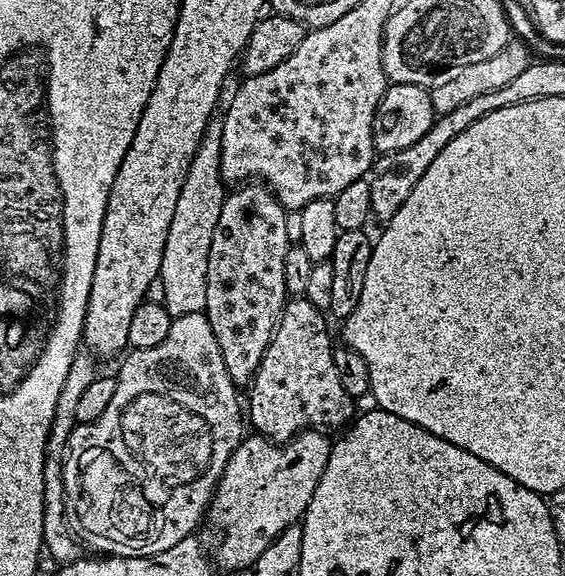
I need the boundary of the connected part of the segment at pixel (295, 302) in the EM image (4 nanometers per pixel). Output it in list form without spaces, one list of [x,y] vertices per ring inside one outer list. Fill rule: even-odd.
[[[293,297],[286,302],[273,331],[271,341],[267,345],[267,353],[263,353],[263,361],[259,361],[259,369],[248,384],[249,403],[247,399],[247,419],[253,422],[252,430],[274,443],[287,443],[300,431],[314,429],[344,428],[354,418],[355,400],[349,396],[347,389],[339,382],[339,372],[335,369],[333,353],[335,344],[329,340],[329,327],[325,324],[326,316],[320,308],[311,305],[304,297]]]

